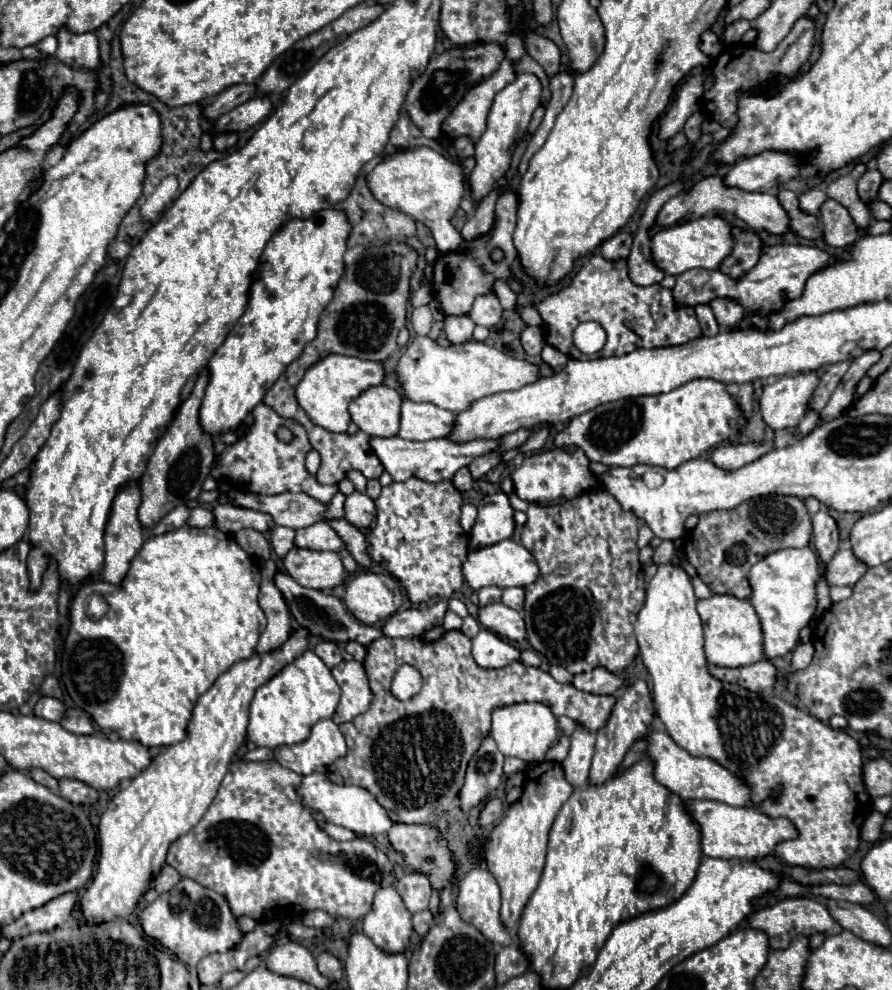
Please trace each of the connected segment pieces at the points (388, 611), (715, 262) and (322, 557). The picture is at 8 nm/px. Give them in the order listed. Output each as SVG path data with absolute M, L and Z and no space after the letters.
M362 572L346 586L344 602L352 614L372 626L390 618L404 602L404 588L392 574Z
M702 216L696 220L682 222L678 226L660 230L652 238L652 256L658 268L662 268L666 274L682 274L692 268L706 268L706 270L718 270L722 260L732 252L734 248L734 236L732 236L732 224L720 216Z
M292 548L284 558L284 570L304 588L332 590L342 584L346 570L338 552Z

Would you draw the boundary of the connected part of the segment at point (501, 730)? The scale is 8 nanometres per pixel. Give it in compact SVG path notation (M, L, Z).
M522 702L494 710L492 714L492 732L490 736L496 740L500 752L504 756L516 756L526 762L542 762L546 758L548 748L560 738L558 722L552 710L540 702Z

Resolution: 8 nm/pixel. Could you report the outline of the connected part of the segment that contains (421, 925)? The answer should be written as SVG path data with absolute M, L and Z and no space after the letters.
M430 910L414 914L414 916L412 916L412 922L414 922L414 930L418 932L418 936L426 936L428 930L430 930L430 924L432 924L432 914L430 914Z

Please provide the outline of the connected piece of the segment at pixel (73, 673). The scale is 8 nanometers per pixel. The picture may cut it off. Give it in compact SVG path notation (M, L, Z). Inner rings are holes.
M188 524L178 528L178 530L172 530L172 532L166 532L160 536L152 536L146 540L142 550L132 560L130 572L122 580L120 586L112 586L108 582L100 580L100 582L86 582L76 592L72 606L70 606L70 622L72 624L70 624L68 636L64 640L64 650L62 650L62 658L60 658L62 660L62 678L60 680L66 686L66 692L70 694L70 698L76 702L76 706L84 708L100 728L114 730L120 734L120 738L136 740L136 742L150 746L150 748L170 746L170 744L182 742L186 738L186 728L188 728L188 722L192 718L192 710L194 710L198 696L202 696L214 684L214 680L220 674L224 674L230 666L254 656L256 642L258 642L262 630L266 628L266 616L258 604L258 592L260 592L260 568L236 544L234 536L228 534L228 540L226 540L226 534L218 528L192 528ZM92 592L100 594L108 604L108 612L100 620L90 620L86 616L86 598L92 596Z

